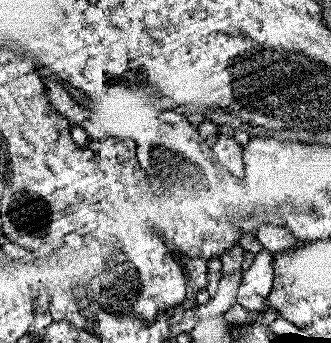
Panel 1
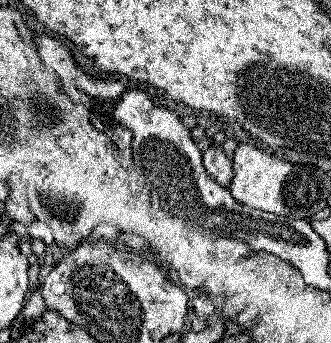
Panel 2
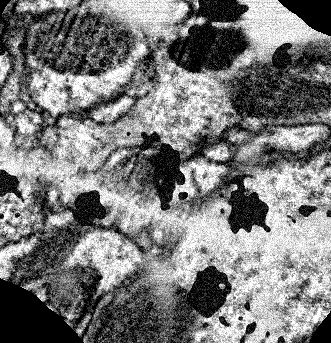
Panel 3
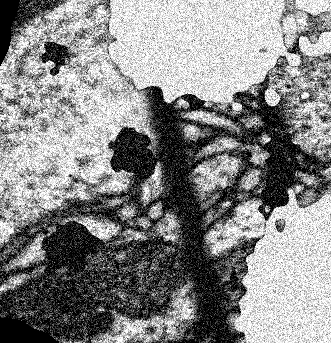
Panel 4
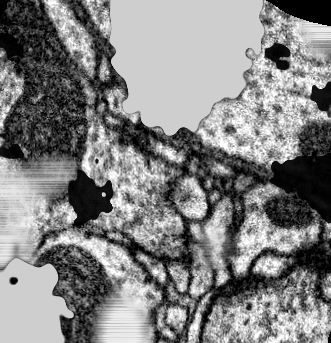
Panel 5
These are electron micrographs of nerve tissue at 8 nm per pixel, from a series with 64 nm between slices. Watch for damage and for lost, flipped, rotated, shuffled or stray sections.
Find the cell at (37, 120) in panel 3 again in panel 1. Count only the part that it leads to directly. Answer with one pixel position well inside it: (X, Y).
(197, 268)

